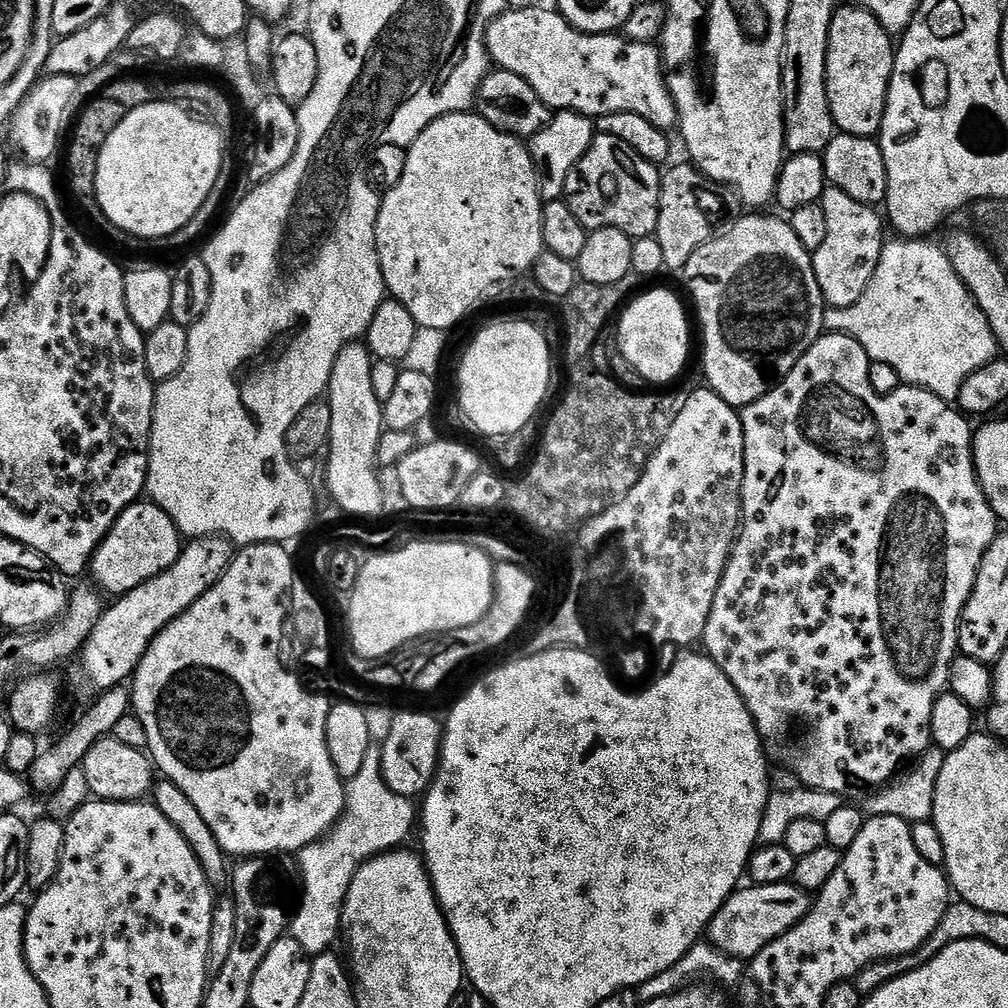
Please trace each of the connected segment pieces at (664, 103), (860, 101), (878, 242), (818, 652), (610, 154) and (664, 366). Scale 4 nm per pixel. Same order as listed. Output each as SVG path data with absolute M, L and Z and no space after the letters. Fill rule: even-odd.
M516 8L505 10L493 24L488 25L488 54L491 63L497 69L513 72L518 74L518 78L522 78L526 82L530 82L530 86L534 86L534 94L538 94L538 98L542 98L542 102L546 102L548 107L553 110L567 110L569 112L579 112L581 116L589 118L599 118L608 116L612 112L633 112L634 114L642 114L642 118L646 118L646 122L654 122L654 126L665 130L672 130L677 127L676 119L676 103L672 101L672 95L668 89L668 82L664 75L664 66L662 63L662 53L655 43L651 44L633 44L631 40L620 34L593 34L590 32L580 32L573 28L559 11L551 10L547 12L544 8Z
M840 6L830 26L828 39L828 58L826 70L828 74L828 101L832 110L832 117L837 129L846 136L875 137L879 133L888 102L888 87L892 82L892 71L896 54L893 37L880 25L880 19L870 14L864 8Z
M828 186L824 189L824 194L818 201L822 210L826 210L826 239L822 241L822 246L812 253L812 265L814 274L818 278L818 286L824 295L824 303L828 308L849 308L862 298L866 286L870 286L870 278L874 278L874 270L880 261L880 255L886 243L884 236L885 221L882 219L875 207L862 202L854 202L850 194L842 190Z
M840 332L831 334L821 334L816 339L814 346L802 354L798 366L790 370L790 374L776 388L770 389L762 398L755 400L753 404L748 404L742 410L740 421L744 431L744 485L740 495L740 507L742 509L742 527L737 535L735 544L732 545L732 554L729 559L722 582L718 586L718 594L714 598L714 610L710 610L710 622L706 622L706 630L702 641L706 646L706 655L717 664L730 678L730 682L738 690L738 694L746 702L750 714L756 723L756 729L760 732L761 740L769 745L777 744L784 748L788 744L788 738L792 730L792 720L805 720L812 727L812 737L808 740L808 745L804 748L804 756L796 760L796 772L800 775L799 783L805 788L817 788L823 792L834 792L845 794L851 788L872 788L879 789L893 781L901 771L900 764L907 762L908 758L923 755L929 748L933 747L932 731L930 730L930 718L934 714L934 706L938 698L949 691L952 678L952 664L956 661L960 652L960 619L964 613L966 602L972 596L972 591L976 585L978 572L982 566L984 555L988 547L996 541L998 535L998 517L982 486L976 476L976 463L972 457L972 437L974 435L973 425L965 413L957 410L949 401L938 398L933 392L928 392L924 388L915 386L900 386L897 392L892 392L889 396L880 397L876 393L876 388L872 385L872 368L866 350L852 336L843 336Z
M600 134L576 163L576 169L564 187L564 196L584 228L617 228L633 238L651 236L658 226L661 175L661 169L642 158L634 146L626 146L626 142L618 138Z
M664 288L643 292L619 313L620 352L642 379L652 384L668 384L688 364L688 316L674 293Z

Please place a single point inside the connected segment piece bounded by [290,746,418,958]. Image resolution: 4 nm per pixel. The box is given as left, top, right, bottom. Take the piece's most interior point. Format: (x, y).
(375, 820)

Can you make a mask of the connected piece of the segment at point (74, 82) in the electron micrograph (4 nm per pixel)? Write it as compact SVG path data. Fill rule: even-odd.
M45 75L18 106L17 112L12 116L10 131L12 130L12 144L25 156L25 161L47 165L48 159L59 148L61 151L62 141L69 131L70 121L74 116L72 107L76 104L76 91L79 90L80 84L81 81L75 76Z

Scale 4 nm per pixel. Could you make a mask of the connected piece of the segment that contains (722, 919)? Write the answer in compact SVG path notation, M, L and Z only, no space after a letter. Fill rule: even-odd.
M795 882L774 886L752 884L747 887L741 887L729 896L718 914L708 923L706 933L707 939L715 948L745 962L751 961L763 948L770 946L770 942L774 942L807 918L814 903L813 897L803 892Z

